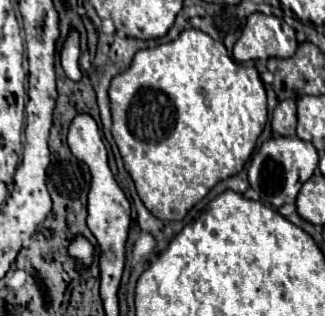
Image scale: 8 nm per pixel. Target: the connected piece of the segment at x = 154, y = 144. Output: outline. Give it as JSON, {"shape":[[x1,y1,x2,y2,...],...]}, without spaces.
{"shape":[[196,29,182,31,176,41,170,41,166,45,138,51,134,55,134,59,132,59,132,65,124,73,120,73,118,77,112,79,108,93,110,93,110,101,112,101,112,137,114,137,114,141,116,141,118,149,120,149,120,155,122,155,122,161,124,161,124,169,130,173,130,177,132,177,132,181,136,185,136,193,142,199,142,203,146,205,146,209,154,217,164,219,164,221,180,221,180,219,184,219,186,213,198,201,202,201,218,181,224,181,224,179,228,179,232,175,240,173,244,163,250,159,250,155,252,155,252,151,256,147,258,135,262,133,262,129,266,125,266,119,268,119,266,91,264,91,264,83,262,83,256,67,234,61,228,55,228,51,226,51,222,41,216,41,210,35,206,35,202,31,196,31]]}

